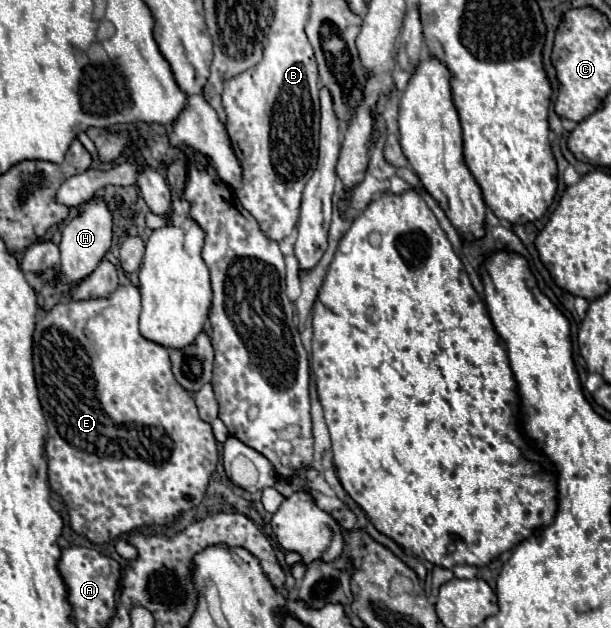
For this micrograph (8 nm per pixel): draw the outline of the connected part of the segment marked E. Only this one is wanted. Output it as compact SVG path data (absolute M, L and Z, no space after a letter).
M128 283L128 285L118 285L118 289L112 291L108 297L88 299L88 301L64 299L62 303L54 305L50 311L40 311L36 319L34 371L36 371L40 403L48 421L48 443L46 443L48 483L50 483L50 489L64 499L68 515L70 515L70 527L78 535L84 535L86 539L90 539L92 543L108 543L112 539L126 537L146 527L170 525L182 511L196 507L204 499L210 477L218 463L218 445L212 433L212 425L200 419L196 403L190 397L190 393L186 389L180 389L180 385L176 385L176 377L172 373L172 363L170 363L170 349L154 341L148 341L146 337L140 335L138 315L140 315L140 289Z

